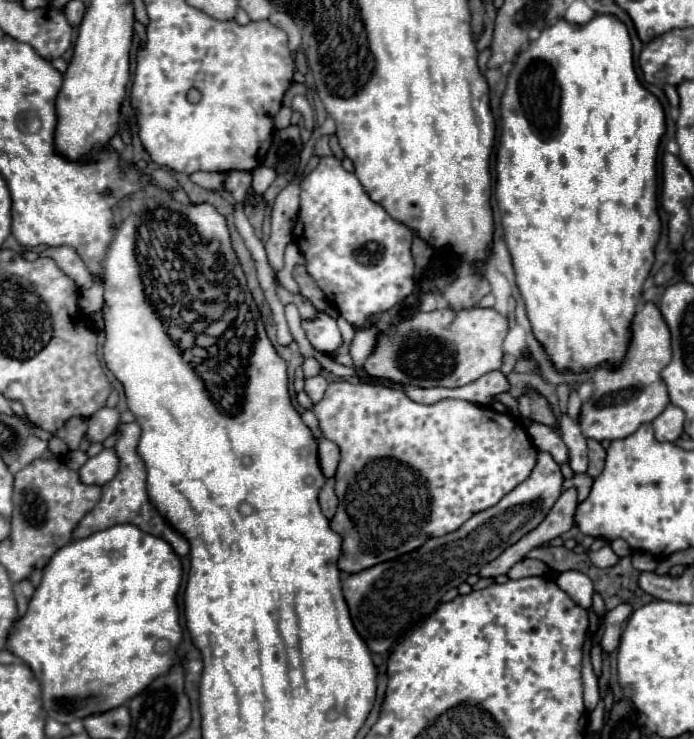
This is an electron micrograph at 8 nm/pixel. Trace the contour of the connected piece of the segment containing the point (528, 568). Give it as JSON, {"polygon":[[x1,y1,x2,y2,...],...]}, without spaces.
{"polygon":[[522,559,518,561,510,571,508,577,510,579,522,579,522,577,532,577,532,575,546,575,548,573,548,565,538,561,538,559]]}

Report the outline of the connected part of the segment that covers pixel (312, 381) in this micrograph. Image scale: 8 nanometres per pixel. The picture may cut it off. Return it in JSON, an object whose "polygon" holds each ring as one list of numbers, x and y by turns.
{"polygon":[[316,375,316,377,306,379,304,391,306,391,306,393,308,393,308,397,312,399,312,403,318,403,318,401,324,397,326,387,328,387,328,381,326,381,322,375]]}

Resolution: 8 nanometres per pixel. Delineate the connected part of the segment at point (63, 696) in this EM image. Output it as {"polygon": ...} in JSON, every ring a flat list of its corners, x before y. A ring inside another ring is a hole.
{"polygon":[[130,523,114,525,82,541,64,545,50,557,42,571,42,581,28,603,28,611,14,623,6,639,8,651,20,657,42,683,48,717,70,723,72,719,114,709,170,669,176,645,182,639,176,607,180,579,182,565,172,547,164,539,148,535]]}

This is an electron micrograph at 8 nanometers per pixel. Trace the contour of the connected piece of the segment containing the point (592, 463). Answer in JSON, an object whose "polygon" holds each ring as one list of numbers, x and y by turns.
{"polygon":[[587,439,589,466,587,473,596,478,600,475,605,464,606,453,599,442,593,439]]}

